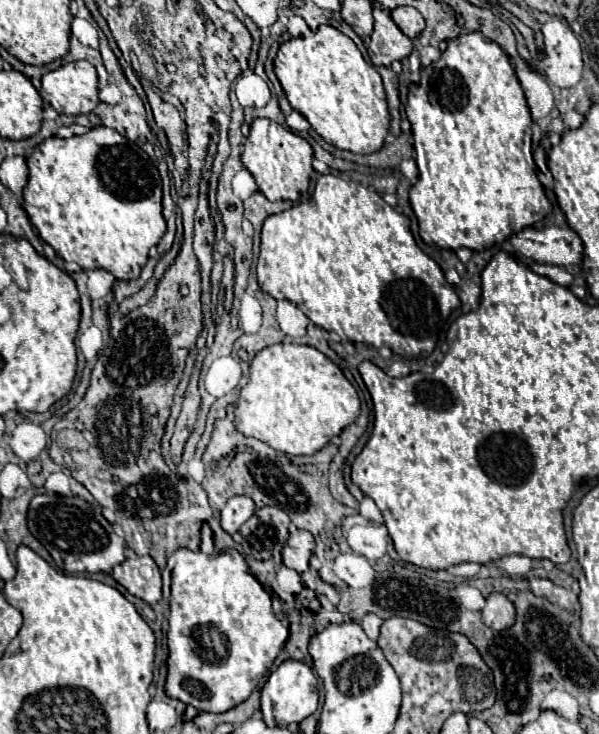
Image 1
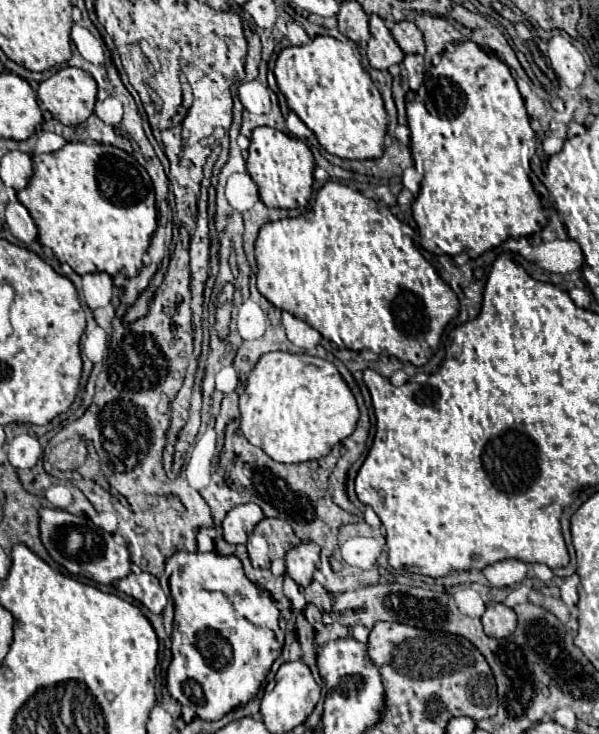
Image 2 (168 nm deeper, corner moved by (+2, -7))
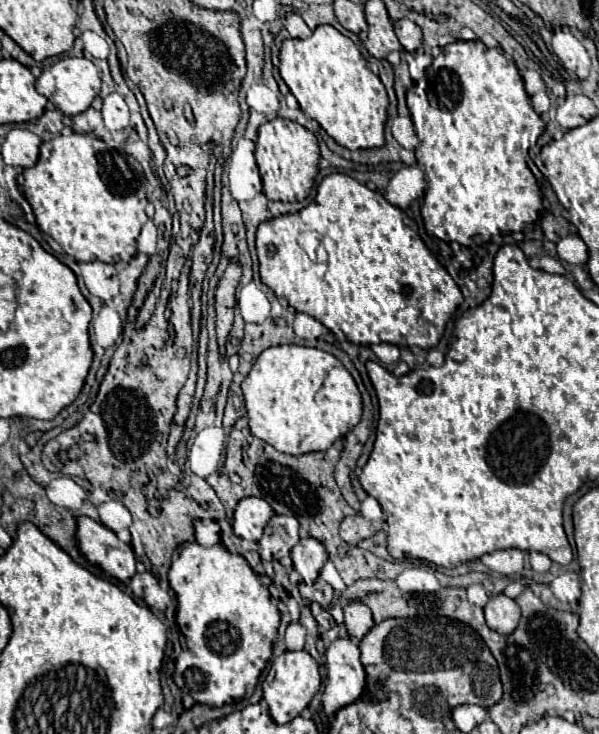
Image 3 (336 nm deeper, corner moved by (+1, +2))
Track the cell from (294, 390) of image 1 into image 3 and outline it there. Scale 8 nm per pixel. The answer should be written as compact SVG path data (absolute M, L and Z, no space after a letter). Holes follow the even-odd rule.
M290 344L266 348L242 382L242 392L252 434L290 456L330 448L362 416L362 398L354 378L336 356L318 348Z

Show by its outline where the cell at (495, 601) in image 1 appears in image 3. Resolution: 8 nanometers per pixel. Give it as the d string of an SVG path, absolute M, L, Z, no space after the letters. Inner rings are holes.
M504 594L490 596L488 604L484 606L484 614L486 614L486 624L498 634L512 634L520 622L518 604Z

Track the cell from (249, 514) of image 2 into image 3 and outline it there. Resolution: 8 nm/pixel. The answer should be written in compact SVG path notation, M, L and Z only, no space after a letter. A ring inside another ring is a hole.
M256 496L242 498L234 510L234 520L232 520L234 534L240 538L258 542L266 522L272 516L274 516L274 510L270 508L270 504L266 500L256 498Z

